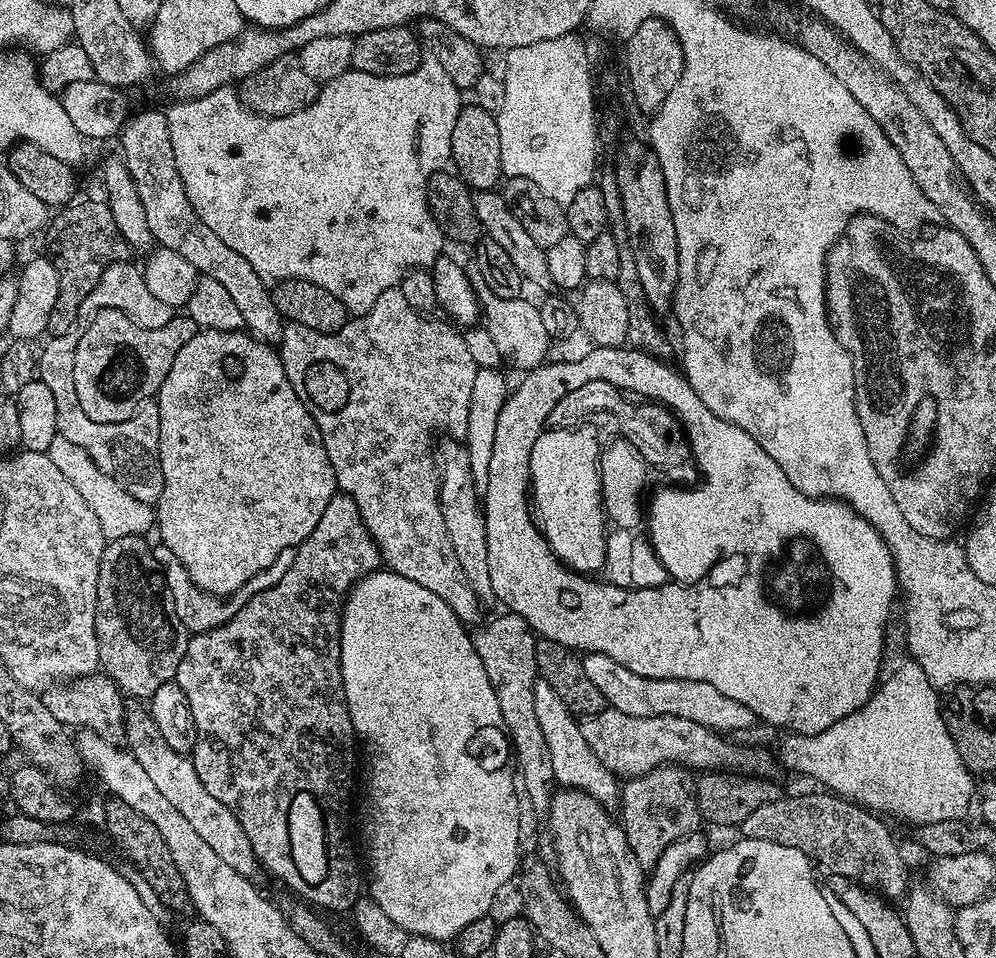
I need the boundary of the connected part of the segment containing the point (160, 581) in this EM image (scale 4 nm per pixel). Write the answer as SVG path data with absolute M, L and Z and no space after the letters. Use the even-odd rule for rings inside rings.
M143 536L107 541L98 570L96 599L96 637L103 675L109 676L125 697L150 698L158 686L166 686L175 681L178 666L186 654L189 635L188 629L178 618L164 575L152 557L149 541Z

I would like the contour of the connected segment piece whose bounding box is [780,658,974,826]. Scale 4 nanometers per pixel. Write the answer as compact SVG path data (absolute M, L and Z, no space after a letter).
M911 658L905 659L905 661L905 664L898 665L889 676L887 673L887 675L879 681L878 687L876 691L873 692L872 697L870 697L858 710L854 710L854 714L850 714L846 718L834 722L834 726L822 730L816 736L785 735L783 737L785 740L780 744L780 760L790 771L801 772L802 775L809 776L812 780L817 780L817 782L820 783L817 785L819 785L821 789L845 797L877 814L889 812L890 815L897 816L900 820L909 820L910 823L914 824L913 826L961 819L961 817L965 815L963 812L967 810L968 803L970 803L971 800L973 803L974 800L974 792L972 796L972 783L974 783L974 777L962 762L954 738L950 738L950 734L946 730L944 712L942 711L942 700L940 704L939 698L936 697L939 695L937 695L932 684L926 678L922 666L918 666L916 661Z

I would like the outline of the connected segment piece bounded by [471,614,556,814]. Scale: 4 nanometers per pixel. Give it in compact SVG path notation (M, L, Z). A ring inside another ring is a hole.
M503 615L485 628L477 627L475 629L477 632L473 631L471 637L478 650L478 658L482 658L486 678L490 678L490 686L494 686L494 694L498 694L498 706L502 710L504 731L508 733L508 739L514 749L514 764L522 781L523 795L526 800L528 795L534 811L544 814L552 805L556 775L554 766L550 764L550 749L546 746L546 737L542 734L538 717L534 715L534 686L538 679L536 671L538 637L522 617Z

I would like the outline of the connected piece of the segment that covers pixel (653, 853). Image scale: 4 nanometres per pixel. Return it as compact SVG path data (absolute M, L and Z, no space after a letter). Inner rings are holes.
M662 764L641 776L623 781L618 792L618 820L634 850L634 858L645 870L651 870L671 843L697 831L702 817L696 805L694 776L678 764Z

